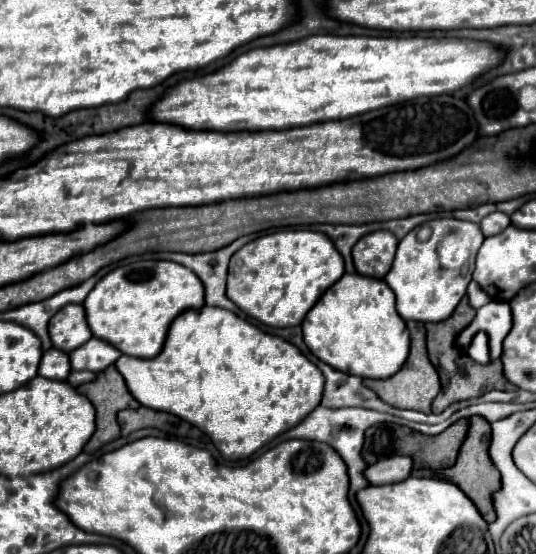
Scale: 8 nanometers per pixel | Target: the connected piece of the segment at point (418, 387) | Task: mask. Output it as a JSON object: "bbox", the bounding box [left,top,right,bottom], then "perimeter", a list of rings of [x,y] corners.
{"bbox":[366,320,440,412],"perimeter":[[[410,320],[408,322],[410,330],[410,356],[404,362],[404,366],[398,370],[398,374],[386,378],[386,380],[366,380],[366,386],[370,386],[378,398],[382,398],[386,404],[394,408],[408,408],[408,410],[418,410],[418,412],[430,412],[430,404],[434,396],[440,392],[440,378],[436,368],[428,360],[426,352],[426,330],[424,324]]]}

